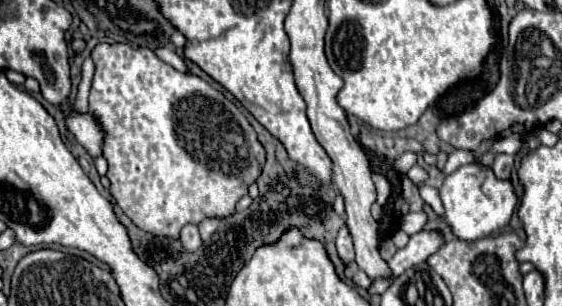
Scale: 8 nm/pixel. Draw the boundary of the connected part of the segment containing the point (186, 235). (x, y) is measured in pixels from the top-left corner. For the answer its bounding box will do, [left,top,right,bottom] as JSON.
[181,224,201,250]

